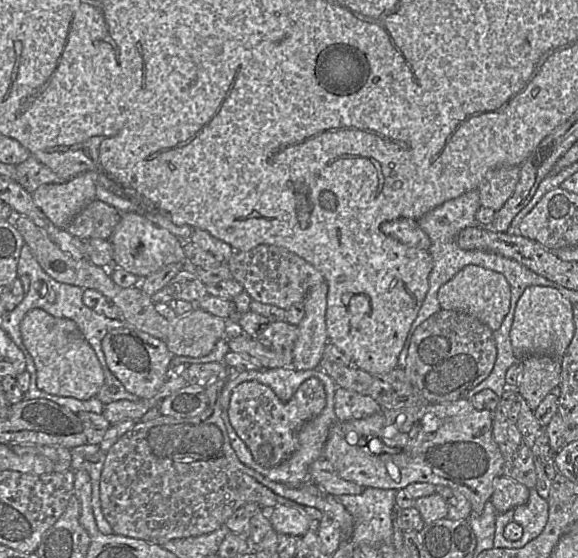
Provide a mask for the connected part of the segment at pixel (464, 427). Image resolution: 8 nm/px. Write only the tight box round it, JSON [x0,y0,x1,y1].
[321,398,504,515]

